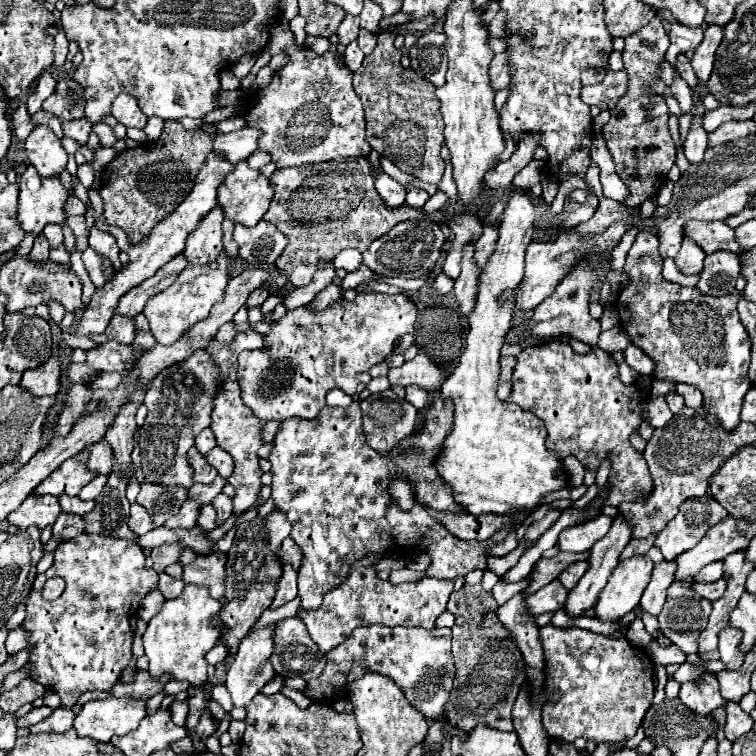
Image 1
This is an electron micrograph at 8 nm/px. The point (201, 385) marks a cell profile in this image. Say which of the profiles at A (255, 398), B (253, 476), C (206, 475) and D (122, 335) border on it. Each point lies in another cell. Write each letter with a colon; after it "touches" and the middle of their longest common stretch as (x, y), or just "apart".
A: apart
B: touches (220, 387)
C: touches (190, 463)
D: apart

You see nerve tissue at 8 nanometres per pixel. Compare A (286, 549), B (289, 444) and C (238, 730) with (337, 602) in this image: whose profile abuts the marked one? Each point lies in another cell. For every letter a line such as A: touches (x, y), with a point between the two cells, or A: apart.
A: apart
B: touches (343, 580)
C: apart

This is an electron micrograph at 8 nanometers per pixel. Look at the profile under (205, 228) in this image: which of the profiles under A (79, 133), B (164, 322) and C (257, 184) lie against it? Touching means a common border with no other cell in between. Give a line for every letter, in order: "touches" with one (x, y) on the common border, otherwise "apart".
A: apart
B: touches (199, 264)
C: touches (220, 211)

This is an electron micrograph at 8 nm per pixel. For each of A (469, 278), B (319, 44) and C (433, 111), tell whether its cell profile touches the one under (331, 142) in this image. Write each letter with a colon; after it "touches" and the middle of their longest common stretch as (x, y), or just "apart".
A: apart
B: touches (315, 51)
C: touches (363, 112)

